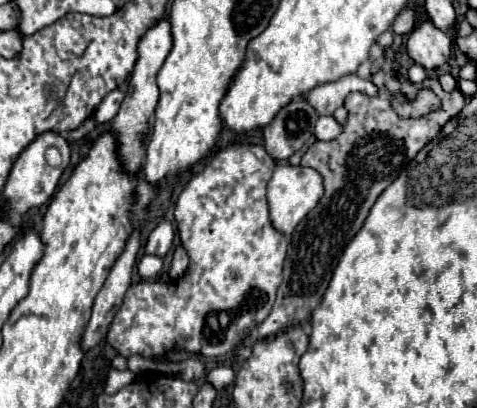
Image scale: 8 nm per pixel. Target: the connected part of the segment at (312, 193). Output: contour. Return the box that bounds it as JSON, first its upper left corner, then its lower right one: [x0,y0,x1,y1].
[268,164,324,236]

